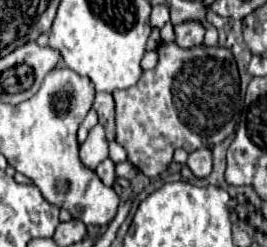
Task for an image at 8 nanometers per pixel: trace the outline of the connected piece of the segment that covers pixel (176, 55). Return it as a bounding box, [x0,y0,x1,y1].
[113,43,239,177]

